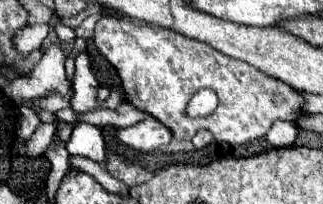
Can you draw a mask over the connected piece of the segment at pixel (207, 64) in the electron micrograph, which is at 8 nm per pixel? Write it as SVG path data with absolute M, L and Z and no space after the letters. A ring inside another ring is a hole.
M103 16L95 26L95 46L115 66L127 102L157 118L177 140L191 140L199 130L207 128L217 142L245 144L263 138L275 120L287 120L295 128L301 128L299 118L305 114L303 96L295 88L279 80L269 80L257 68L229 60L229 56L207 44L189 40L173 30ZM201 88L215 90L219 104L205 118L189 118L187 104Z

